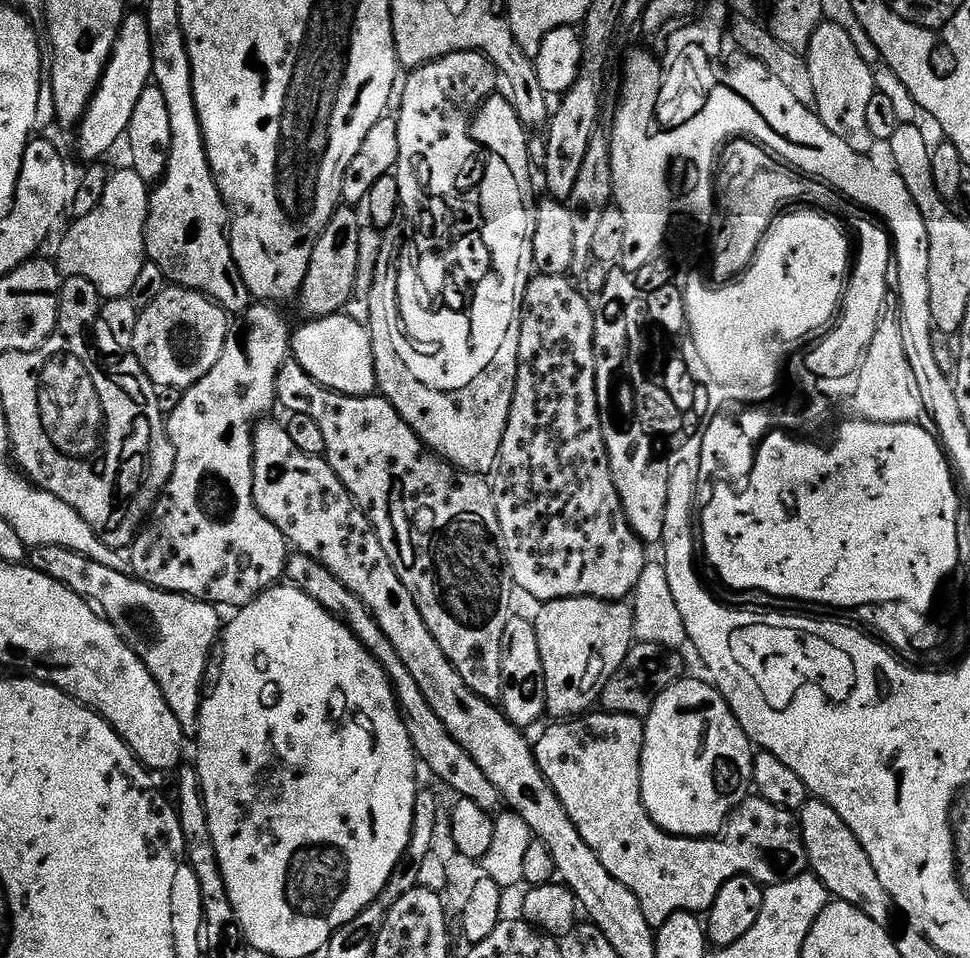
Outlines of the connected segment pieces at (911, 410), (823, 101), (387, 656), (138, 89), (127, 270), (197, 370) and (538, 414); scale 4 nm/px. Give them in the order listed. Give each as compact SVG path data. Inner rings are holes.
M892 310L873 344L870 358L864 358L860 370L862 382L860 391L855 392L852 404L856 406L855 412L861 419L876 421L879 424L907 424L919 419L919 412L922 408L920 396L915 391L916 384L910 380L908 366L900 352L900 336L894 326Z
M831 22L817 24L814 34L808 43L806 53L810 78L814 82L814 111L820 120L850 150L868 154L874 147L870 134L870 126L866 126L866 110L870 106L870 98L874 98L876 90L876 73L873 65L862 54L858 54L858 46L842 30L842 26Z
M293 551L289 555L284 576L291 587L302 590L310 598L314 598L314 602L321 604L331 616L348 625L348 629L355 634L358 642L362 642L362 646L384 668L384 673L392 683L392 691L396 694L396 705L400 707L400 716L404 719L404 725L410 734L410 742L419 763L423 767L425 764L446 787L453 788L457 792L455 794L457 797L482 806L482 810L490 814L495 813L502 804L499 790L494 786L494 782L490 782L490 778L486 778L486 774L482 774L478 762L474 762L474 758L470 758L470 754L466 754L462 745L448 733L446 726L442 726L442 718L438 718L438 714L430 710L426 698L422 698L422 690L418 690L418 682L414 682L410 670L402 666L402 658L398 658L398 650L390 646L386 634L382 634L378 622L372 617L366 605L357 596L350 594L350 590L346 590L346 586L342 586L342 582L338 582L338 578L334 578L334 574L326 570L326 566L322 566L322 562L301 552Z
M127 15L112 48L112 56L104 68L103 78L78 125L78 150L88 162L103 159L114 143L123 139L142 91L151 83L152 68L153 52L147 17Z
M124 166L121 172L113 171L108 178L108 185L100 204L85 216L75 221L76 225L64 236L60 244L60 260L58 267L65 277L85 276L101 294L104 300L123 300L131 297L134 282L138 282L138 274L142 274L142 266L146 263L144 251L144 227L148 221L148 201L150 188L131 166Z
M179 286L165 287L164 292L140 312L132 343L135 363L144 367L157 389L187 390L214 370L229 327L230 320L224 309L213 304L205 293Z
M543 276L534 284L530 290L526 290L522 293L522 311L520 314L520 341L518 342L518 358L517 362L517 384L514 390L513 405L510 406L510 414L508 415L508 421L506 422L506 430L504 431L504 437L502 438L502 446L500 447L500 459L498 461L499 471L504 471L504 496L502 494L496 496L496 513L498 514L498 526L500 527L499 539L502 541L502 551L504 554L504 563L506 565L507 575L512 576L512 580L525 592L528 596L533 596L536 602L547 602L550 600L568 600L571 596L593 596L595 600L611 600L613 602L623 601L625 598L631 597L635 593L638 586L638 578L642 578L642 570L646 563L646 557L644 557L644 551L646 551L646 545L643 540L634 534L634 530L630 526L630 522L626 518L624 513L624 507L622 506L622 498L618 494L616 489L616 483L614 482L614 474L611 472L611 460L608 457L606 442L603 440L602 421L600 420L599 412L599 398L598 390L596 389L596 360L595 360L595 320L596 313L594 311L594 304L591 300L588 301L574 285L573 281L568 276Z

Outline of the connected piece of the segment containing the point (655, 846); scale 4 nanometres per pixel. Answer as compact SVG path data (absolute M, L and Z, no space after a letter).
M596 711L567 722L552 722L534 740L537 764L586 845L594 850L610 875L628 887L634 898L638 898L642 914L646 914L646 922L651 928L659 930L675 912L707 913L714 898L718 898L718 890L722 890L722 886L735 876L749 876L761 886L767 886L781 884L809 871L808 855L797 817L785 808L766 802L759 794L745 798L728 817L723 832L715 838L674 836L662 831L650 818L644 799L640 797L644 720L639 716Z

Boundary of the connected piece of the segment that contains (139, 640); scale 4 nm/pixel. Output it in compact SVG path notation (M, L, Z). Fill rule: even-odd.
M51 544L38 546L27 553L27 563L34 570L62 582L70 590L91 602L102 613L104 619L110 621L118 630L118 634L138 654L138 658L150 670L150 674L158 682L170 710L174 710L174 718L186 730L192 730L200 723L200 706L204 688L204 675L208 672L208 659L212 656L212 647L217 647L218 637L222 632L222 620L213 605L192 596L179 596L176 592L167 592L137 580L135 575L118 574L118 570L110 570L110 566L102 566L102 562L94 562L94 558L78 554L66 546Z

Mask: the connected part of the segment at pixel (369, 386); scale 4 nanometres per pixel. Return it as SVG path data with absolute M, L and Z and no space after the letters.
M337 314L312 318L309 324L290 336L291 355L322 386L333 388L347 396L370 396L377 391L376 359L372 349L371 331L352 316Z

